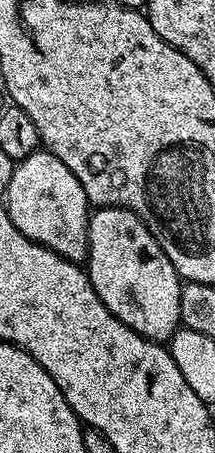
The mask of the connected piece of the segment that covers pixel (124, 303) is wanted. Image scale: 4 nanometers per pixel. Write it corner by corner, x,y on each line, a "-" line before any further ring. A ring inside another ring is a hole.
95,208
87,218
87,258
85,261
85,271
93,290
97,290
97,298
105,302
105,306
114,314
118,320
125,322
129,330
141,334
146,340
156,342
170,341
171,337
181,327
179,319
181,318
181,290
183,284
181,277
165,258
165,250
157,246
153,234
133,214
133,210
128,208

